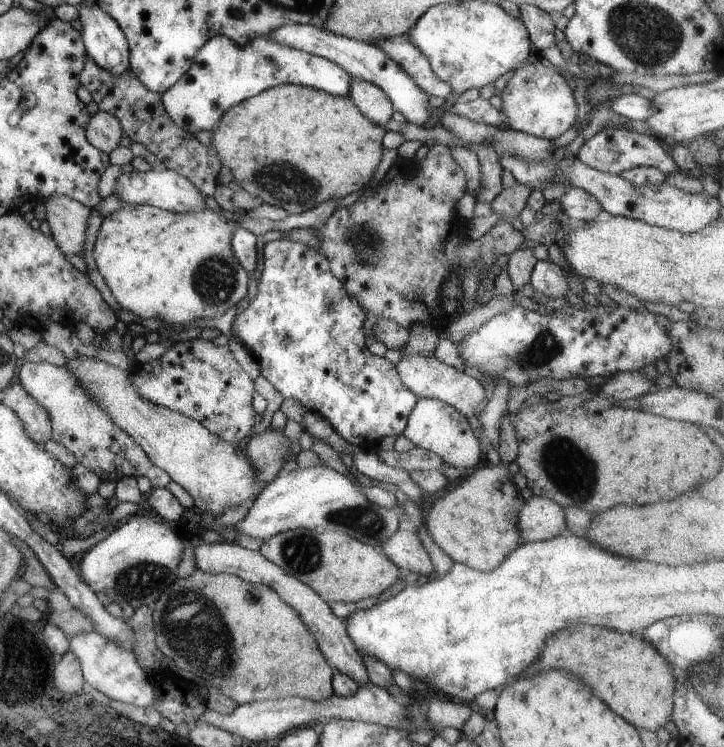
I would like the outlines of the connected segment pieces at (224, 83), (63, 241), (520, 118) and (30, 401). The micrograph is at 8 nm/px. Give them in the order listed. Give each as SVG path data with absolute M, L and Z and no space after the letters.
M218 35L210 38L210 41L202 46L202 49L194 58L190 70L161 96L166 115L176 126L180 126L182 130L189 134L196 135L196 132L200 132L200 130L216 130L222 114L225 114L226 110L229 110L232 106L237 106L240 102L252 96L257 96L264 90L288 84L322 90L322 92L332 94L332 96L349 96L352 77L338 64L329 62L326 58L294 50L294 48L280 46L268 35L255 36L251 42L242 46L226 36Z
M48 196L39 199L46 208L46 221L52 230L51 238L58 250L69 256L84 255L87 220L92 209L68 196Z
M539 58L500 76L497 86L502 91L501 98L504 100L502 113L514 130L554 141L575 123L578 108L572 88L558 73L557 67Z
M17 380L10 386L6 386L3 391L2 404L8 406L10 410L14 410L14 414L22 422L22 428L28 434L28 438L34 443L44 446L48 440L52 439L48 412L42 406L38 406L38 402L22 388L22 384Z

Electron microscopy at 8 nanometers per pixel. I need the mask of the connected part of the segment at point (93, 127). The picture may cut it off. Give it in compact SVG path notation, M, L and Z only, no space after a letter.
M96 112L86 124L86 139L105 155L119 146L122 134L120 122L106 112Z

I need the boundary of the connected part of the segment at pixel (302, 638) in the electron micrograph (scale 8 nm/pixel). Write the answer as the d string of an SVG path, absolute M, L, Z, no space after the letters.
M198 569L192 576L181 578L170 583L166 590L160 595L160 598L151 606L153 609L154 630L156 631L156 640L159 649L174 661L174 664L196 678L204 680L208 686L215 686L220 692L232 699L238 705L245 705L256 701L278 700L288 697L300 697L301 699L310 699L314 702L324 700L332 696L335 692L331 683L335 669L329 665L329 661L319 649L316 637L308 630L308 627L302 622L300 615L289 604L286 604L269 586L254 584L243 578L228 573L207 573Z

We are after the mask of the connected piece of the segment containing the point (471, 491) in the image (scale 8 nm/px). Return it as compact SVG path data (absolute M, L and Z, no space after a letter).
M488 464L488 466L480 466L480 468L474 467L450 484L441 498L429 500L423 506L422 513L427 532L454 563L462 563L486 573L496 570L502 561L521 545L517 518L525 502L525 498L514 484L513 475L508 470L508 466Z

